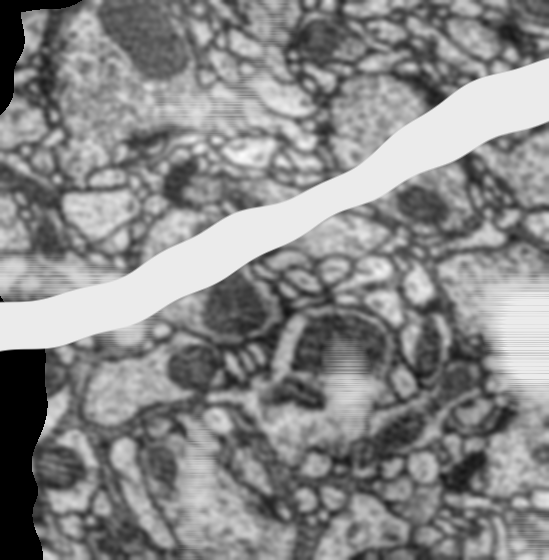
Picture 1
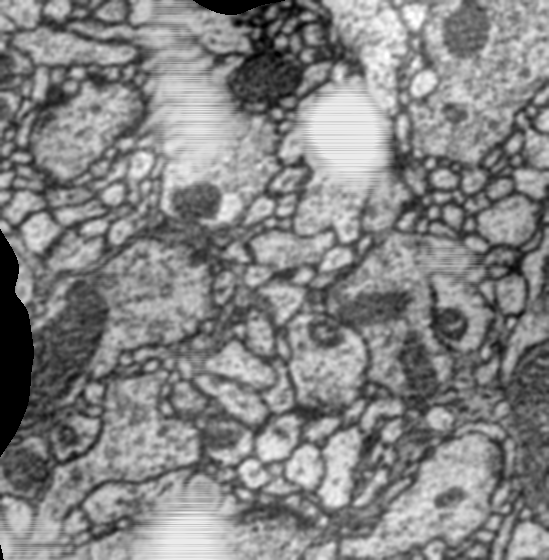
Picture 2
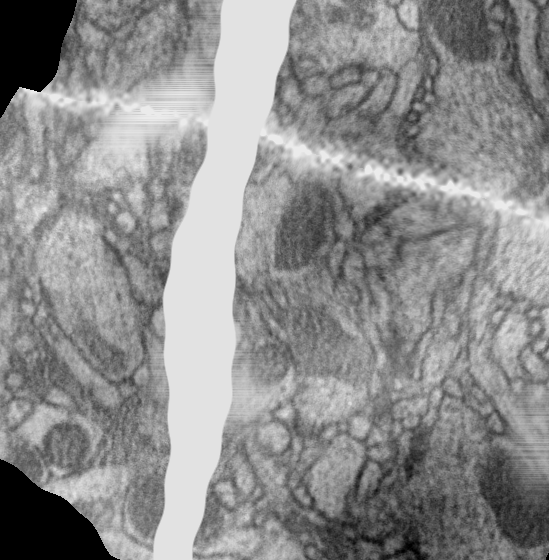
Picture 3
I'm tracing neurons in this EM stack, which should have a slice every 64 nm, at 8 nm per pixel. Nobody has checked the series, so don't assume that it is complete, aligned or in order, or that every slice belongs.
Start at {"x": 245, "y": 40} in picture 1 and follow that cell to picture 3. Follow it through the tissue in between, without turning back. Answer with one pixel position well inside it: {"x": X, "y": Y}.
{"x": 536, "y": 395}

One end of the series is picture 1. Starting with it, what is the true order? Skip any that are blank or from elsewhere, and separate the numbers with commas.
1, 3, 2

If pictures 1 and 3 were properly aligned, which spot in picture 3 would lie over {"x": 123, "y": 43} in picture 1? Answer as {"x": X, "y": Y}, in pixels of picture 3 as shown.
{"x": 500, "y": 513}

